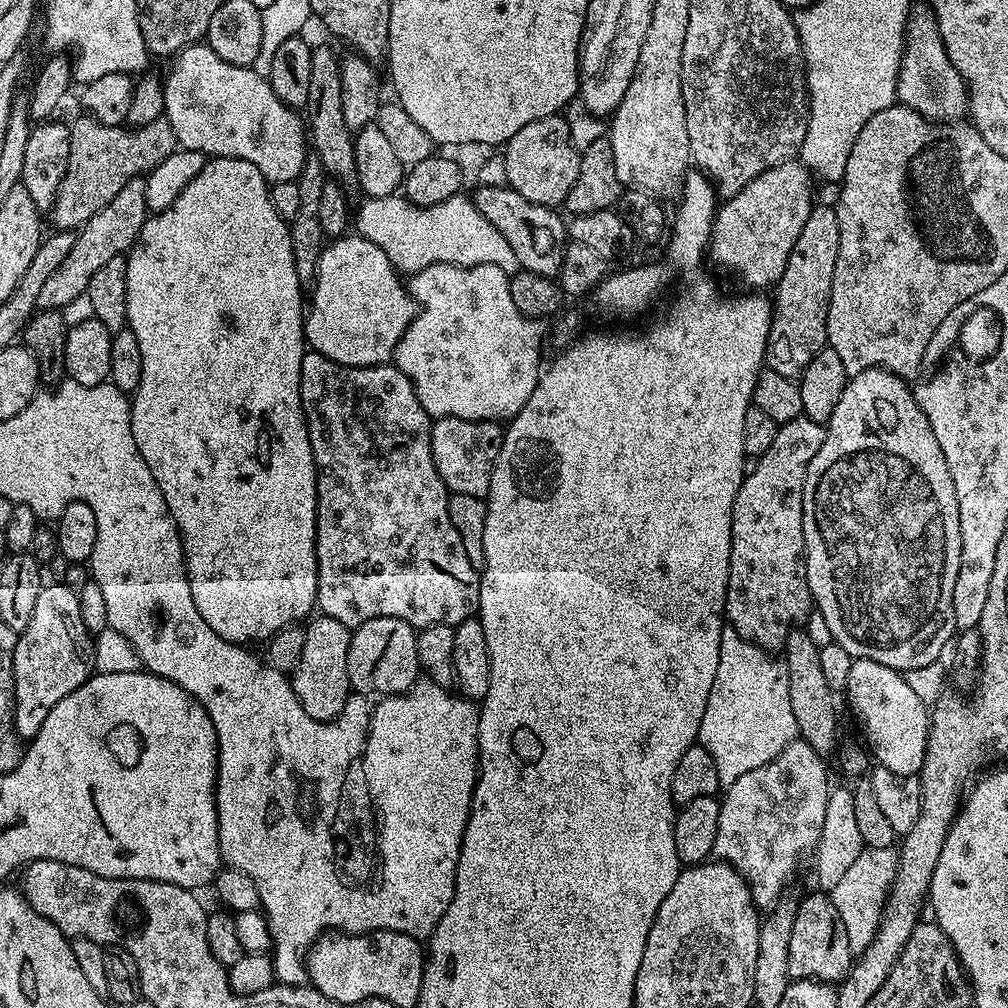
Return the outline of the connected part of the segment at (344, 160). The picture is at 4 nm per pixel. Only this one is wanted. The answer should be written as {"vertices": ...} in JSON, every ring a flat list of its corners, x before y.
{"vertices":[[313,47,310,58,310,98,306,105,306,128,314,155,325,173,337,181,351,181,356,174,354,162,354,133,346,126,342,115,341,57,332,48]]}

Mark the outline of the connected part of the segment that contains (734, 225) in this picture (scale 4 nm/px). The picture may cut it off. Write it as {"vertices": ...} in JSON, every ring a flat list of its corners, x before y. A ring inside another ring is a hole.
{"vertices":[[799,159,787,160,754,178,738,194,727,197,717,207,712,220,712,239,706,253,720,268,733,272,748,290,768,290,779,280,806,218,814,207,814,176]]}

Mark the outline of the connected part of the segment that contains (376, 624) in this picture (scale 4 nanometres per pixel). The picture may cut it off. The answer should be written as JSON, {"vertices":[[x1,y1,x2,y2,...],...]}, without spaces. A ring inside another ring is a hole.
{"vertices":[[379,616,351,629,350,654,346,654,348,683,353,693,369,698,397,696,421,675,418,662,417,629,402,618]]}

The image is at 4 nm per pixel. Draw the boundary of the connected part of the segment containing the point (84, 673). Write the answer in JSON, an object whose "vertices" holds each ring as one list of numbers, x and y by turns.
{"vertices":[[62,582,45,583,38,594,34,615,16,638,12,721,21,741,30,742,42,730,50,710,93,675,93,633,82,620,79,595]]}

